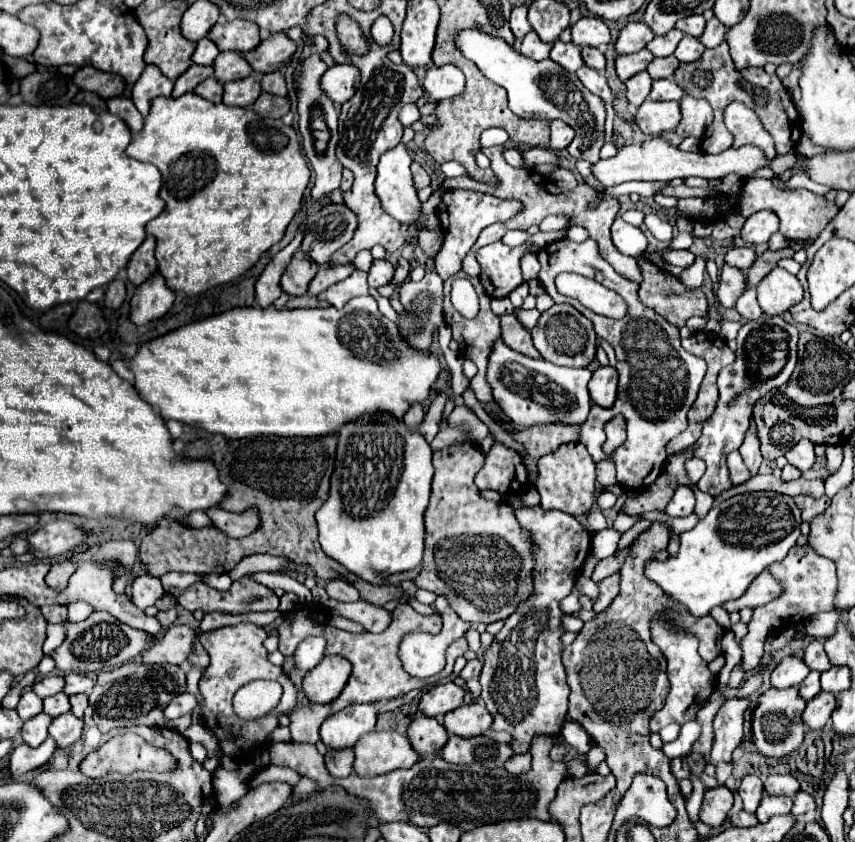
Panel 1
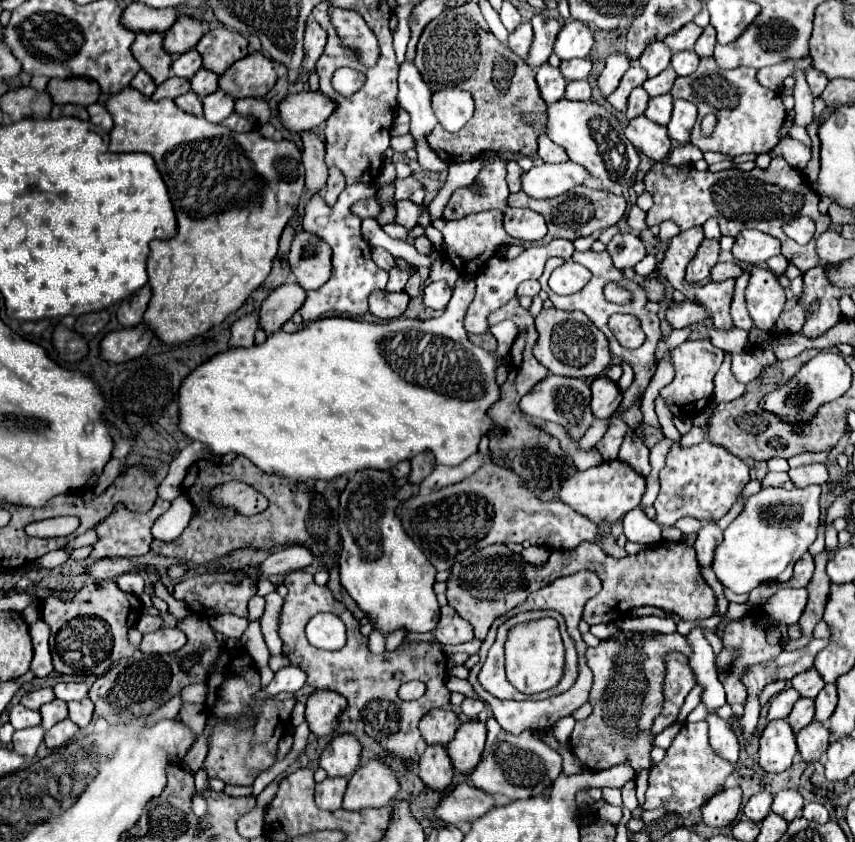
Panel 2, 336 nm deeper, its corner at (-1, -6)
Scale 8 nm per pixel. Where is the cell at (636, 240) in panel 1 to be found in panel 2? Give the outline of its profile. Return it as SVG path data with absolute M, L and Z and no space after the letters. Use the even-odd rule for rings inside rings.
M620 232L608 242L606 252L610 254L612 264L618 270L626 270L626 268L636 266L646 256L646 246L638 236L628 234L628 232Z

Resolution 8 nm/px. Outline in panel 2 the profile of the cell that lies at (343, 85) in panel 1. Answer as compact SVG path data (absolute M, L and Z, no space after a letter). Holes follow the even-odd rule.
M304 90L298 94L288 94L278 104L278 120L288 132L306 132L318 124L322 124L336 104L328 100L322 92Z

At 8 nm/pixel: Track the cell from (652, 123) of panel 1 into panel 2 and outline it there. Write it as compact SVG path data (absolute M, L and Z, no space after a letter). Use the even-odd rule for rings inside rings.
M638 116L630 120L626 128L626 138L638 148L642 154L660 162L670 152L670 138L664 126L648 120L646 116Z

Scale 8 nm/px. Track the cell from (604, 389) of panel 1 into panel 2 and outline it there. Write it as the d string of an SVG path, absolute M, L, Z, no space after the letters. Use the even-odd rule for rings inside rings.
M598 376L592 382L590 408L596 418L610 418L616 412L616 408L620 406L620 402L622 402L622 392L610 378Z

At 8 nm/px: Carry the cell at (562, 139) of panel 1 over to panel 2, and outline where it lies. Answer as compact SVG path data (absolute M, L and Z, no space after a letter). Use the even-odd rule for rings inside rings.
M544 134L538 138L538 156L544 162L566 162L568 154L558 144L552 144L552 140Z

